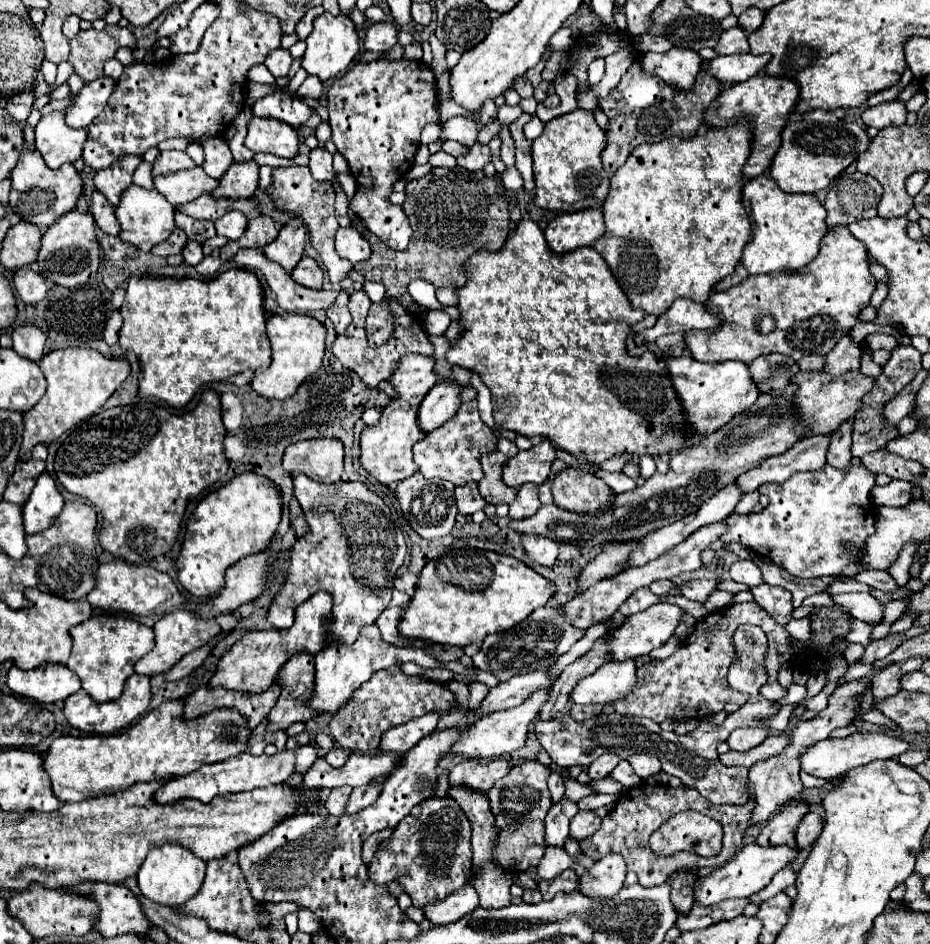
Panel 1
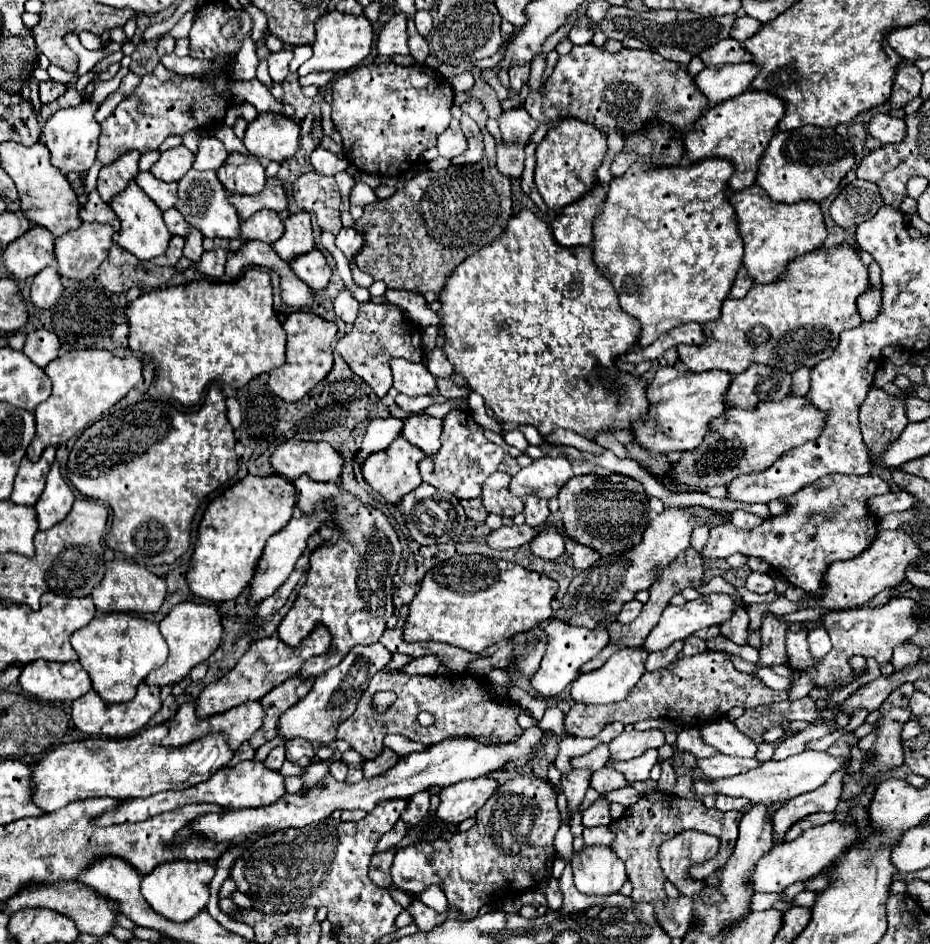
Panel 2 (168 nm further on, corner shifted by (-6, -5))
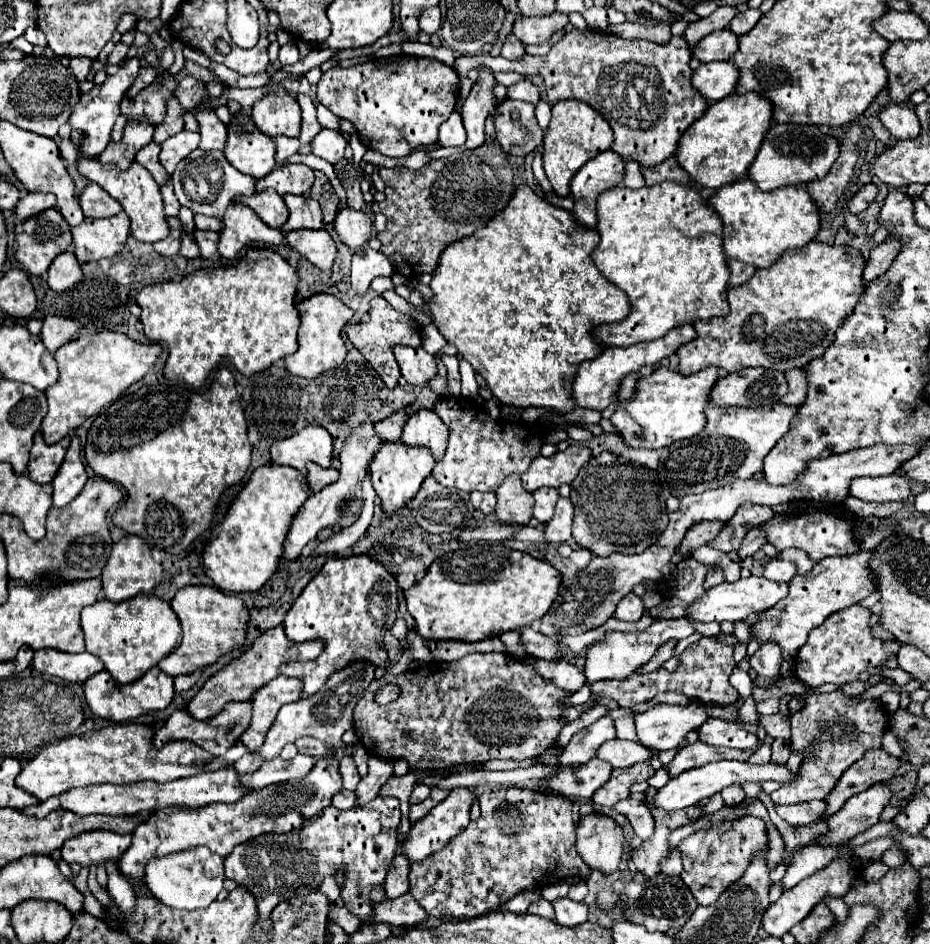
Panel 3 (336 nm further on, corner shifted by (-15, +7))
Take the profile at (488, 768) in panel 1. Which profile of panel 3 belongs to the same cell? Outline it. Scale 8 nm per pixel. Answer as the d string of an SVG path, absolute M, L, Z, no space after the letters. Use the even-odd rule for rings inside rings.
M453 788L449 798L445 798L441 804L437 804L433 810L429 810L427 816L423 816L421 820L411 824L411 830L407 832L407 836L403 840L405 858L413 864L419 860L425 860L427 856L439 852L443 846L447 846L459 832L463 832L463 828L467 828L469 808L473 802L475 802L475 794L471 788Z

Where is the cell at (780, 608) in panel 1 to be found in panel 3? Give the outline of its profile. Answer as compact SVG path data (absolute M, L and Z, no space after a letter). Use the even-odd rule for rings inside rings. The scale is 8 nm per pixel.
M763 644L751 658L751 670L755 670L755 674L759 678L771 678L777 680L779 678L779 668L781 668L781 652L777 644Z

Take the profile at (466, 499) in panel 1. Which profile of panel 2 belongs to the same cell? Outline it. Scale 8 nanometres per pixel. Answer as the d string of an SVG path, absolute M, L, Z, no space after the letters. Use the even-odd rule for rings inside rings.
M480 498L460 500L460 504L462 504L462 508L464 508L464 512L466 512L466 516L468 516L470 520L474 520L474 522L484 522L484 520L486 520L488 512L486 512L486 508L482 506L482 500L480 500Z

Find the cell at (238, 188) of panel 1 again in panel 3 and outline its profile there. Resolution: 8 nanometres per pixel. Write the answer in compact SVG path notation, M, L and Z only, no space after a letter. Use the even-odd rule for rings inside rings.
M241 108L227 124L225 156L239 172L263 178L275 168L275 142L259 132L251 118L251 108Z

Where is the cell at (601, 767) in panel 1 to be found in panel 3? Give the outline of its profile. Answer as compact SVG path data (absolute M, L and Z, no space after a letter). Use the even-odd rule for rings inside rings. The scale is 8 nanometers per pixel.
M655 704L637 714L635 720L637 736L645 746L673 750L691 730L697 730L707 720L707 714L701 704Z

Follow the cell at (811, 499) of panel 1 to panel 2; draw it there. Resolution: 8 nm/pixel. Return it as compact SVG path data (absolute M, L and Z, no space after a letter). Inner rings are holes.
M874 474L824 476L800 488L796 494L782 498L788 506L786 512L766 518L758 528L744 530L734 524L712 528L702 556L728 558L734 552L756 556L766 560L792 586L814 592L822 586L832 562L850 560L872 544L872 530L878 530L878 520L866 510L866 500L876 494L886 494L888 490L888 484Z

